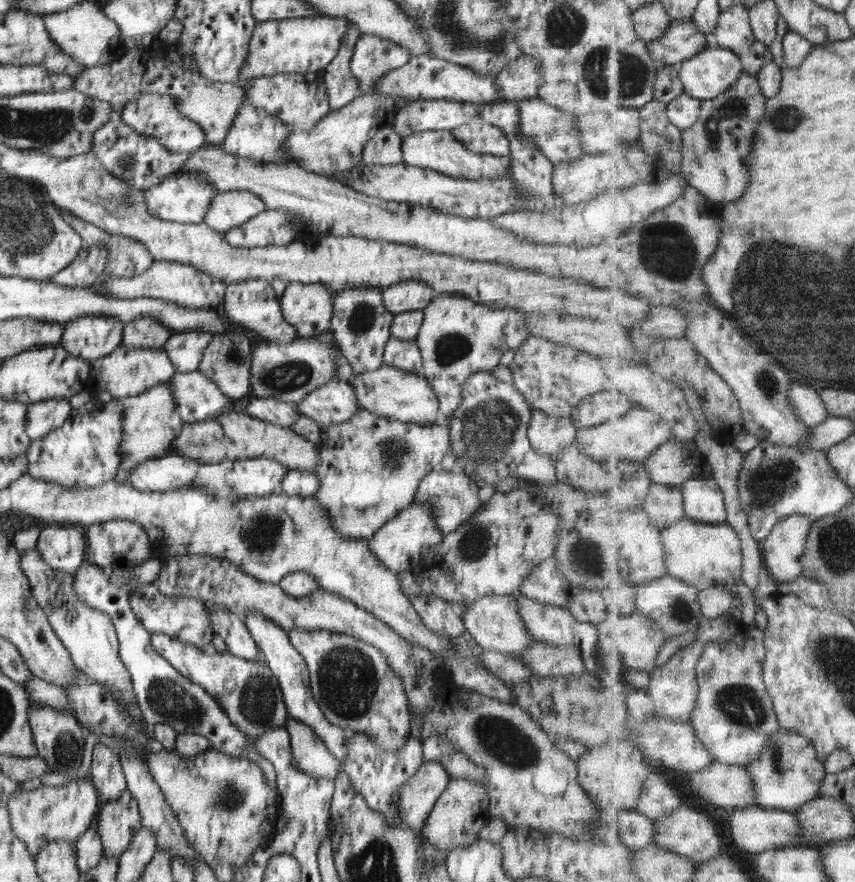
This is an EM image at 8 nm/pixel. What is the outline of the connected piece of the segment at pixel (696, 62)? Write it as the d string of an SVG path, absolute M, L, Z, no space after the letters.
M716 43L694 58L679 65L687 92L692 96L712 100L728 92L746 71L738 52Z

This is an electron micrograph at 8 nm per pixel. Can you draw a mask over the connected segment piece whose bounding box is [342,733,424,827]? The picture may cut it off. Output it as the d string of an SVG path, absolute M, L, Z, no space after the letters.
M350 733L346 744L348 744L348 755L342 763L342 768L348 775L352 791L361 795L370 808L381 812L387 820L387 824L400 823L402 824L400 827L402 827L403 822L399 817L397 805L394 804L394 795L424 763L422 740L410 737L406 739L404 747L396 753L382 749L378 743L374 743L374 740L364 733Z

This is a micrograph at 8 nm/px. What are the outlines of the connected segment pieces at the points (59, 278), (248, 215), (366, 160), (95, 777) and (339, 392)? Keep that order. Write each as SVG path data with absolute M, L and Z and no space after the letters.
M100 243L84 247L68 267L46 281L66 287L89 288L103 275L106 264L108 264L106 245Z
M248 190L219 192L207 207L204 222L224 236L231 228L243 226L266 208L264 201Z
M390 128L380 129L365 144L361 164L367 167L402 163L402 139Z
M106 744L93 746L92 767L88 777L92 780L100 799L116 800L126 792L126 776L122 772L120 758Z
M342 380L322 385L297 405L301 415L312 418L321 428L346 422L360 410L354 388Z

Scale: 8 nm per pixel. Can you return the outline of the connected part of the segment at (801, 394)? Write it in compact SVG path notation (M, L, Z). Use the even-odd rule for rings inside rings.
M796 384L791 392L793 403L801 414L802 420L810 426L824 424L833 415L821 391L812 386Z

